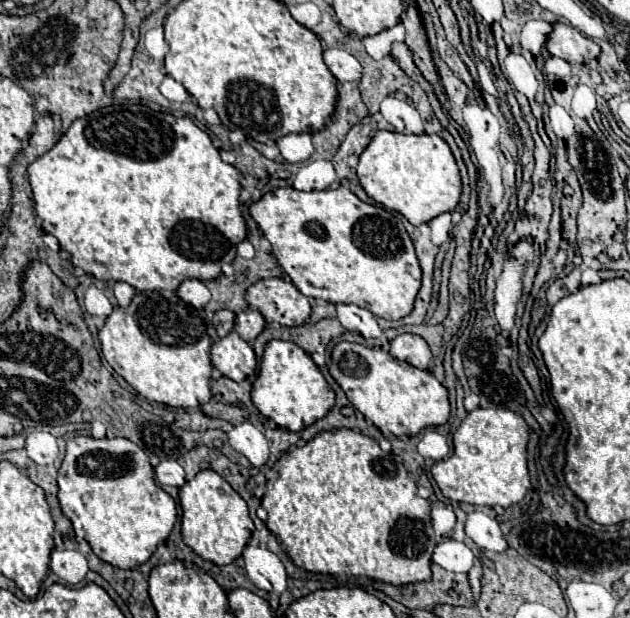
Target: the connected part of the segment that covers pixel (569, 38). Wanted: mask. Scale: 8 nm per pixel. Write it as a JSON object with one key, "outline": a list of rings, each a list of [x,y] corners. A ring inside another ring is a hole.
{"outline":[[[553,23],[553,31],[549,33],[545,47],[551,55],[573,63],[585,63],[589,59],[595,59],[601,51],[593,39],[585,37],[581,31],[565,23]]]}

